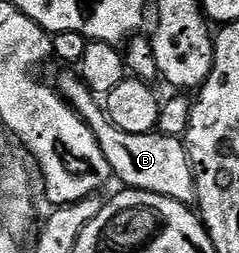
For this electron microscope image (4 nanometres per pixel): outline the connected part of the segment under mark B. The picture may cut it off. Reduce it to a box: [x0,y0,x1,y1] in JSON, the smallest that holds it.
[56,73,195,204]

